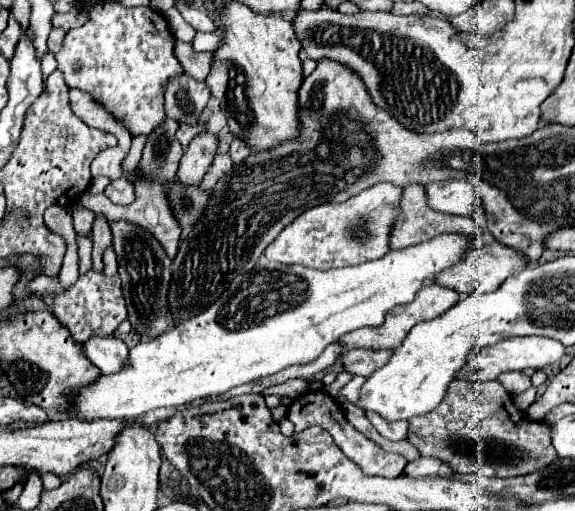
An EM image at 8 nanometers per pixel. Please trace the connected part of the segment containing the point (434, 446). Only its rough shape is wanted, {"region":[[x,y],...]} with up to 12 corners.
{"region":[[498,379],[450,383],[408,441],[456,473],[516,477],[556,463]]}

